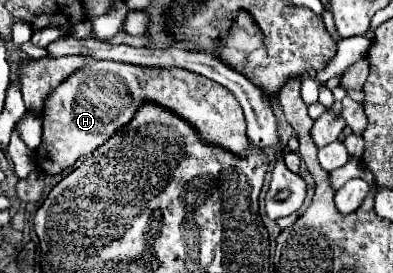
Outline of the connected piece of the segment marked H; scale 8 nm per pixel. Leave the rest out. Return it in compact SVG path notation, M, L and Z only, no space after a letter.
M92 61L70 73L48 93L42 111L44 143L34 151L36 165L48 175L62 173L80 157L104 145L120 127L128 125L134 111L148 101L168 107L168 111L180 115L180 119L188 119L188 125L196 127L204 143L224 147L238 157L246 155L250 139L246 135L242 107L220 83L182 67L140 67L118 61Z

